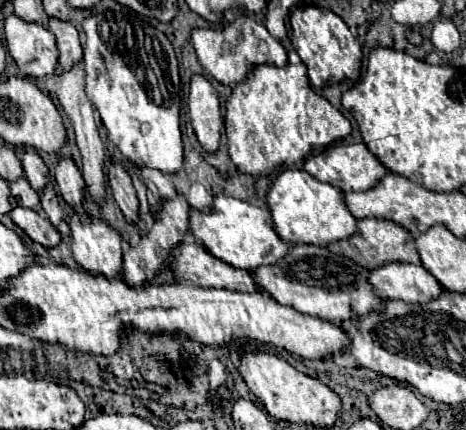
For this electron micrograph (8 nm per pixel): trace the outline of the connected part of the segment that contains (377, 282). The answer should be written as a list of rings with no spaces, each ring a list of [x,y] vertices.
[[[386,263],[368,271],[368,283],[380,299],[402,299],[404,303],[428,303],[442,293],[440,283],[420,265]]]

